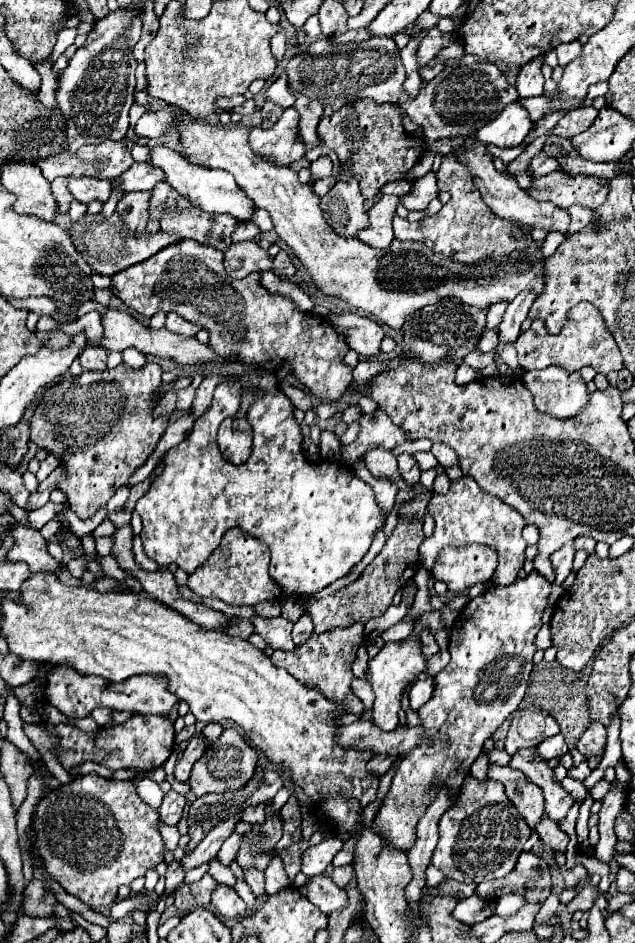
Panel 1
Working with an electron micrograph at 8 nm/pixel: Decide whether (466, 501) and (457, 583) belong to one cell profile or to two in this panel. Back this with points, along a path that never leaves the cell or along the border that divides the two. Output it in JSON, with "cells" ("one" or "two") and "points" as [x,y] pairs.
{"cells":"two","points":[[431,569],[444,547],[480,544],[493,547],[498,556],[498,564],[490,580]]}

